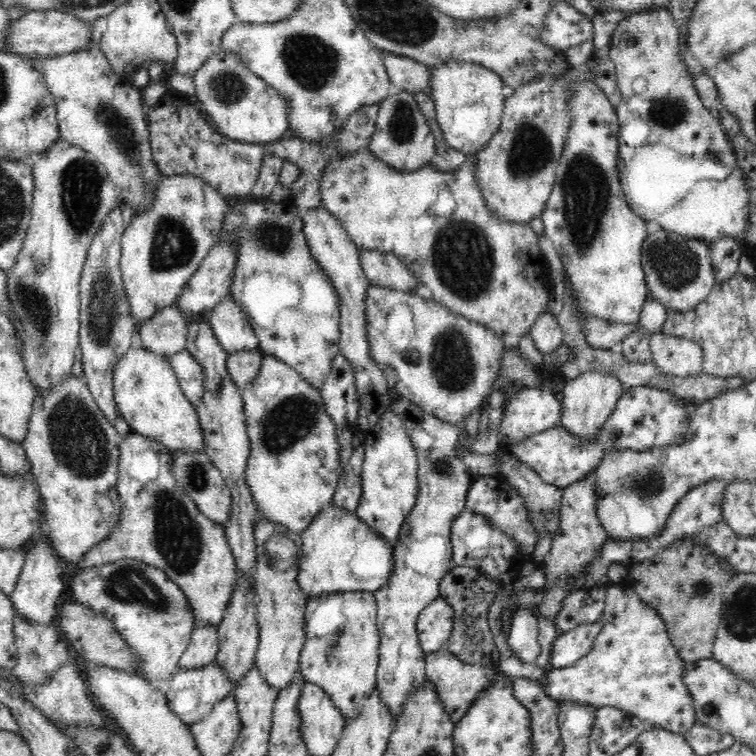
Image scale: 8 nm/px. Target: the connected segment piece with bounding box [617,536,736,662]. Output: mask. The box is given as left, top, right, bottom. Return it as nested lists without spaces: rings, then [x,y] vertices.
[[[694,536],[675,540],[648,560],[628,566],[629,573],[617,584],[632,587],[665,622],[671,643],[682,660],[710,659],[717,637],[726,585],[735,575],[728,561],[716,557],[694,541]]]

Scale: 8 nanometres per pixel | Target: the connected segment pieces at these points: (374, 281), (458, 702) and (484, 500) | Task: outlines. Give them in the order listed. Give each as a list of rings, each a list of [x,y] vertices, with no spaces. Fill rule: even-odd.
[[[361,249],[360,265],[372,285],[404,292],[412,292],[413,288],[420,286],[420,280],[394,254]]]
[[[443,649],[438,650],[438,652],[432,652],[432,654],[427,654],[425,659],[425,674],[427,675],[427,679],[430,679],[430,683],[436,687],[438,699],[446,707],[446,713],[450,715],[450,720],[456,723],[464,718],[466,712],[470,710],[472,702],[478,700],[480,693],[486,693],[486,689],[490,688],[490,683],[498,674],[502,673],[497,667],[462,662],[450,651],[448,652],[448,650]]]
[[[486,476],[476,480],[467,492],[465,502],[466,508],[472,510],[473,513],[483,514],[484,517],[490,519],[492,523],[498,525],[506,535],[510,535],[524,557],[531,559],[536,541],[538,540],[537,530],[533,527],[527,515],[526,507],[524,506],[522,497],[517,493],[517,490],[506,481],[496,476]]]

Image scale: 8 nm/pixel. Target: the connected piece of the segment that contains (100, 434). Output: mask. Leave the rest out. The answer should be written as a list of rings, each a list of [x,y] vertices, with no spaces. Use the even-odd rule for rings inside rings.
[[[71,373],[66,382],[54,386],[48,394],[37,394],[29,429],[21,445],[31,462],[31,472],[41,496],[46,536],[57,555],[68,563],[77,563],[83,556],[109,536],[121,513],[121,504],[112,502],[112,516],[104,518],[98,496],[119,500],[116,490],[119,470],[119,446],[123,438],[98,408],[83,377]]]

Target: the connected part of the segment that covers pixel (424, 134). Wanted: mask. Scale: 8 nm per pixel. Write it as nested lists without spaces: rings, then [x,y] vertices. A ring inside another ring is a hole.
[[[397,89],[380,102],[369,151],[388,166],[400,171],[418,170],[431,164],[436,154],[435,136],[412,92]]]

